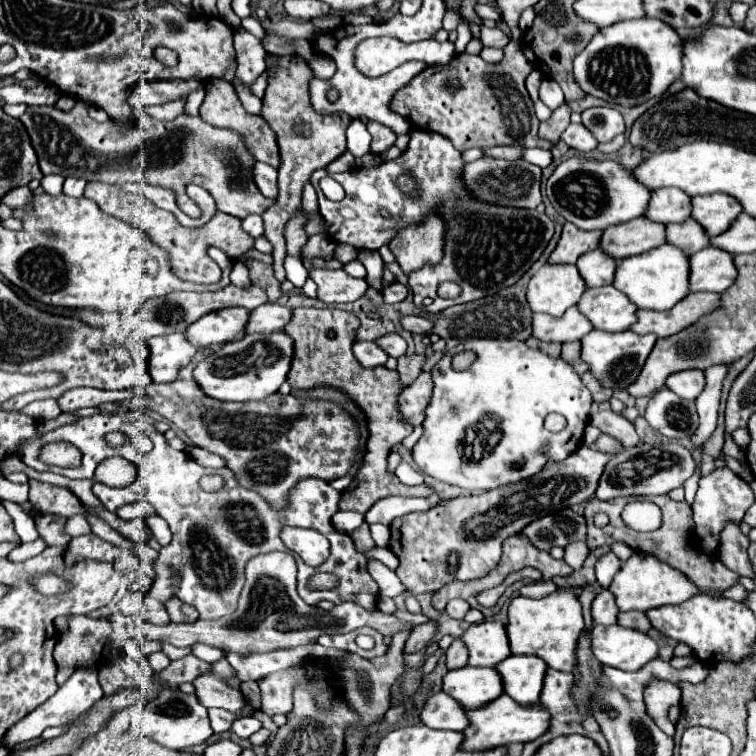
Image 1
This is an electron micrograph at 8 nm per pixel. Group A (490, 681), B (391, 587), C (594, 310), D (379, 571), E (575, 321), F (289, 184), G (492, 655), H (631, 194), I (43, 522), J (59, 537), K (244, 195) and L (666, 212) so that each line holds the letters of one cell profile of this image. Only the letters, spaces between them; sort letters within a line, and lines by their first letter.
A
B D
C
E
F
G
H
I J
K
L

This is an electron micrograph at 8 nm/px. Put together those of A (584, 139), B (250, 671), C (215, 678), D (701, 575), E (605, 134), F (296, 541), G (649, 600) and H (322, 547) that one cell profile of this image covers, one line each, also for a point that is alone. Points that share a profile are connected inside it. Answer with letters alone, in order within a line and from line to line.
A
B
C
D
E
F H
G

